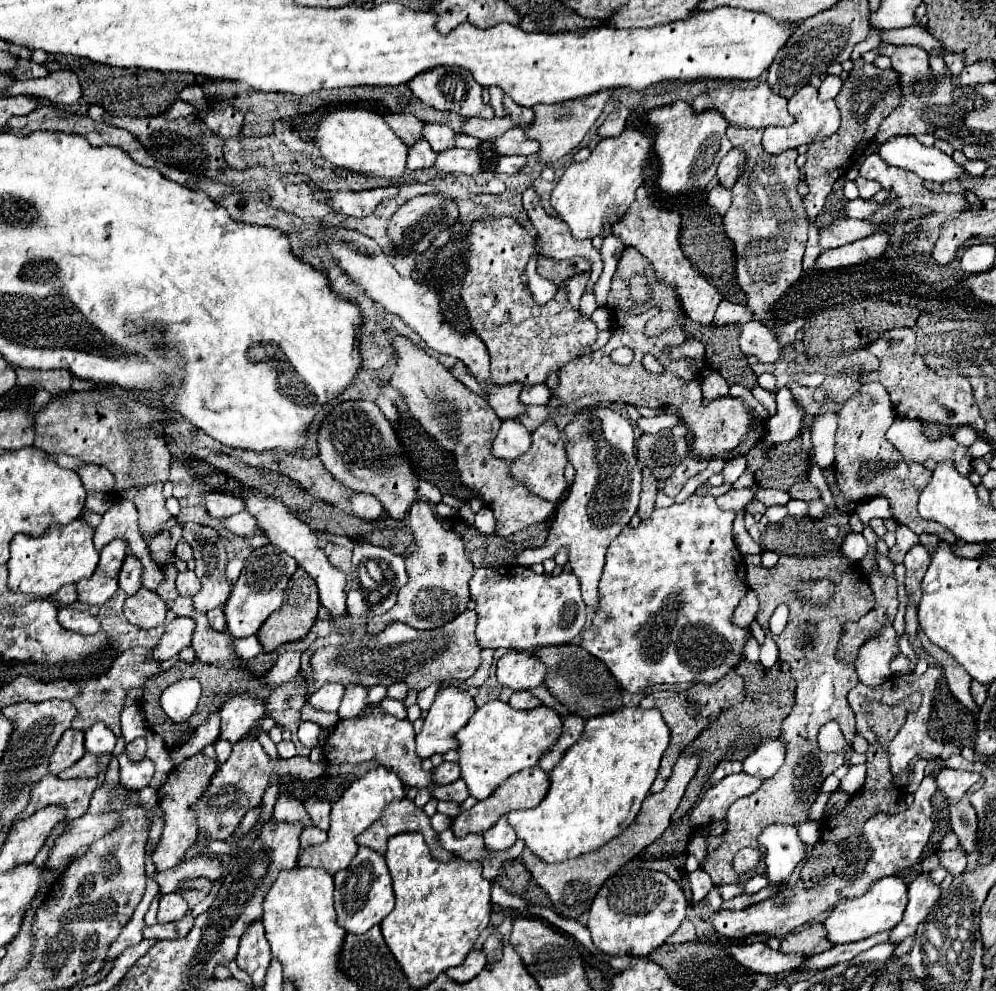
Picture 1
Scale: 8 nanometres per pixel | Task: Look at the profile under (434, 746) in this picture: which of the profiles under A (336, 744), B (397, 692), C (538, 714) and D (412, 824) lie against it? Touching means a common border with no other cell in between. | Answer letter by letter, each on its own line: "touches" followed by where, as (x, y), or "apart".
A: touches (415, 748)
B: apart
C: touches (461, 728)
D: apart

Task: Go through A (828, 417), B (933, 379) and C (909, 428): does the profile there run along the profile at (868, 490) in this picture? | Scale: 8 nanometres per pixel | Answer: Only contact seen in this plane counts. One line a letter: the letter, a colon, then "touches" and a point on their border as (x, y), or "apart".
A: touches (835, 436)
B: touches (891, 402)
C: touches (897, 448)

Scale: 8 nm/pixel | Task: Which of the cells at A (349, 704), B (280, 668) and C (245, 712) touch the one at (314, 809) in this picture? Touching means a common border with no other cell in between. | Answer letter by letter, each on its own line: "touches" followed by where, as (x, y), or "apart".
A: apart
B: apart
C: apart

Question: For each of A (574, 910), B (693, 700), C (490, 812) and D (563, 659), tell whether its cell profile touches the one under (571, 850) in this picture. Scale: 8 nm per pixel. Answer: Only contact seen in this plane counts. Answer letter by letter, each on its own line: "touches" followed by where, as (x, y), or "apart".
A: touches (596, 847)
B: touches (668, 741)
C: touches (538, 803)
D: touches (604, 713)

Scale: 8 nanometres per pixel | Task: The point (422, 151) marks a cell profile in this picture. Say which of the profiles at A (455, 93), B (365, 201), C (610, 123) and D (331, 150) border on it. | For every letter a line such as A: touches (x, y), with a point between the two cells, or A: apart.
A: apart
B: apart
C: apart
D: touches (406, 157)

